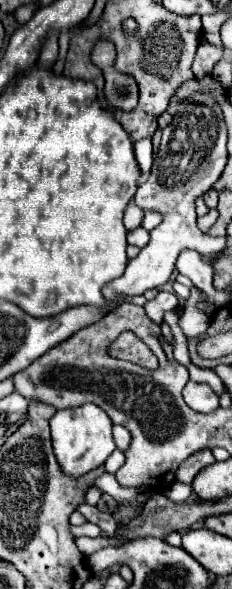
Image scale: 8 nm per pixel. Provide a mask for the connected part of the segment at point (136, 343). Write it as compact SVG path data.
M122 332L108 346L108 354L112 358L120 358L120 360L128 360L128 362L134 362L138 366L144 366L148 370L156 370L158 368L156 356L148 348L144 348L144 344L132 332Z

